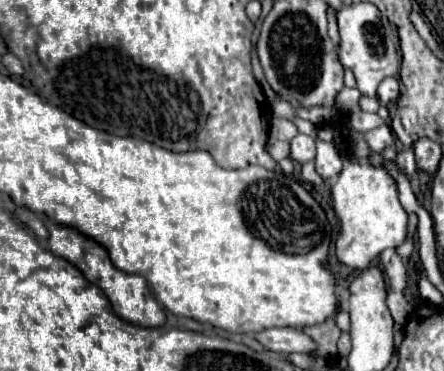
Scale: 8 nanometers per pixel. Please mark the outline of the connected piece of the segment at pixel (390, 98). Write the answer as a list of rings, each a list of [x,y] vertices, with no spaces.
[[[387,77],[381,81],[379,89],[377,89],[377,99],[381,105],[393,103],[399,97],[399,81],[395,77]]]

